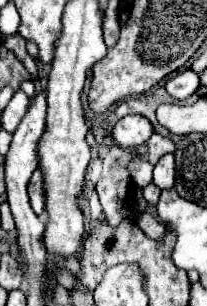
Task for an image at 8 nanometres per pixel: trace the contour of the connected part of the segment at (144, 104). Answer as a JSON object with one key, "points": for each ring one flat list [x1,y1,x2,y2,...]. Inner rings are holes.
{"points":[[163,88,153,90,151,94,145,94,145,96,137,96,137,98,123,100,123,102,115,108,115,116,117,116,117,120,121,120,121,118,127,116,127,114,141,114,141,116,149,118,149,122,153,124,155,132,159,132,159,134,163,134,163,136,169,136,173,142,181,142,183,136,173,136,167,128,163,128,163,126,157,122,155,110,157,110,157,106,159,106,161,102,173,102,173,98,171,98]]}

